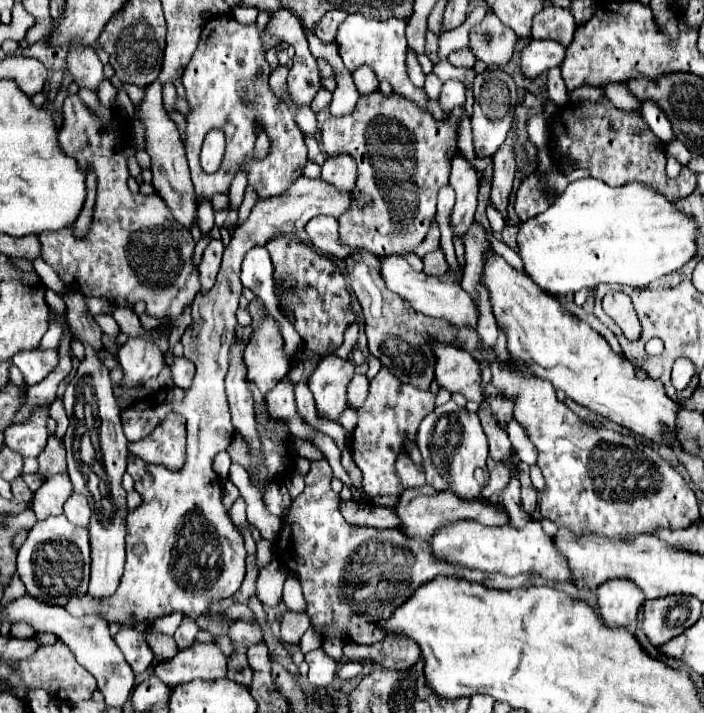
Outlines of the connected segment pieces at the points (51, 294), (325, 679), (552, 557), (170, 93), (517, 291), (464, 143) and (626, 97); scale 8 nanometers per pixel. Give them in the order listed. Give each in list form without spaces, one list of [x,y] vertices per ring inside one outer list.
[[[49,288],[45,289],[45,300],[52,312],[62,314],[62,312],[66,311],[66,306],[62,298]]]
[[[322,648],[308,652],[304,658],[310,666],[308,680],[314,686],[330,686],[338,672],[338,662],[334,662],[330,656],[326,656],[326,652]]]
[[[456,520],[440,526],[430,538],[432,556],[456,568],[476,568],[484,572],[502,572],[518,576],[522,572],[540,574],[546,580],[568,580],[566,560],[554,550],[552,536],[548,536],[540,522],[532,522],[524,528],[506,526],[484,526],[476,520]]]
[[[164,84],[164,100],[166,100],[166,110],[176,112],[176,88],[174,88],[174,84]]]
[[[488,250],[480,282],[490,292],[492,312],[506,334],[508,352],[526,362],[530,372],[546,378],[556,390],[564,390],[578,404],[630,428],[638,436],[664,442],[662,424],[676,432],[674,416],[678,406],[666,396],[664,386],[652,378],[638,380],[630,362],[624,362],[590,324],[568,312],[558,298],[534,286],[534,280],[524,270],[512,268],[500,254]]]
[[[464,118],[460,122],[460,128],[458,128],[458,150],[470,160],[470,162],[476,162],[476,150],[472,146],[472,128],[470,128],[470,120]]]
[[[610,84],[604,88],[604,94],[614,100],[614,106],[626,110],[640,110],[640,100],[630,94],[630,90],[622,84]]]

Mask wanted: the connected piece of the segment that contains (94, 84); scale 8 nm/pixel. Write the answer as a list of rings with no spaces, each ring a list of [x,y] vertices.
[[[74,44],[70,48],[70,52],[68,52],[68,72],[72,74],[74,82],[80,88],[96,90],[104,80],[102,62],[90,46]]]

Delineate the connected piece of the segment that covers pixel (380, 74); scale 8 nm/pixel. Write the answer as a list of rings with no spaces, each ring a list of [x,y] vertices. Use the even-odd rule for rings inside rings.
[[[350,14],[342,26],[338,26],[336,32],[336,44],[340,58],[344,60],[344,66],[354,72],[360,66],[370,66],[378,80],[388,80],[394,88],[394,92],[406,96],[420,108],[428,108],[428,94],[422,88],[416,88],[408,76],[406,76],[406,51],[408,49],[405,35],[407,22],[397,18],[376,20],[364,18],[362,14]]]

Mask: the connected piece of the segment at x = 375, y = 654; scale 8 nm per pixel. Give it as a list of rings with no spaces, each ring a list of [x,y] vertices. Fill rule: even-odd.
[[[386,636],[384,640],[372,646],[360,646],[354,642],[346,642],[344,656],[348,660],[368,658],[374,664],[380,664],[382,668],[388,668],[388,670],[408,670],[420,660],[418,646],[414,646],[410,638],[390,638],[390,636]]]

